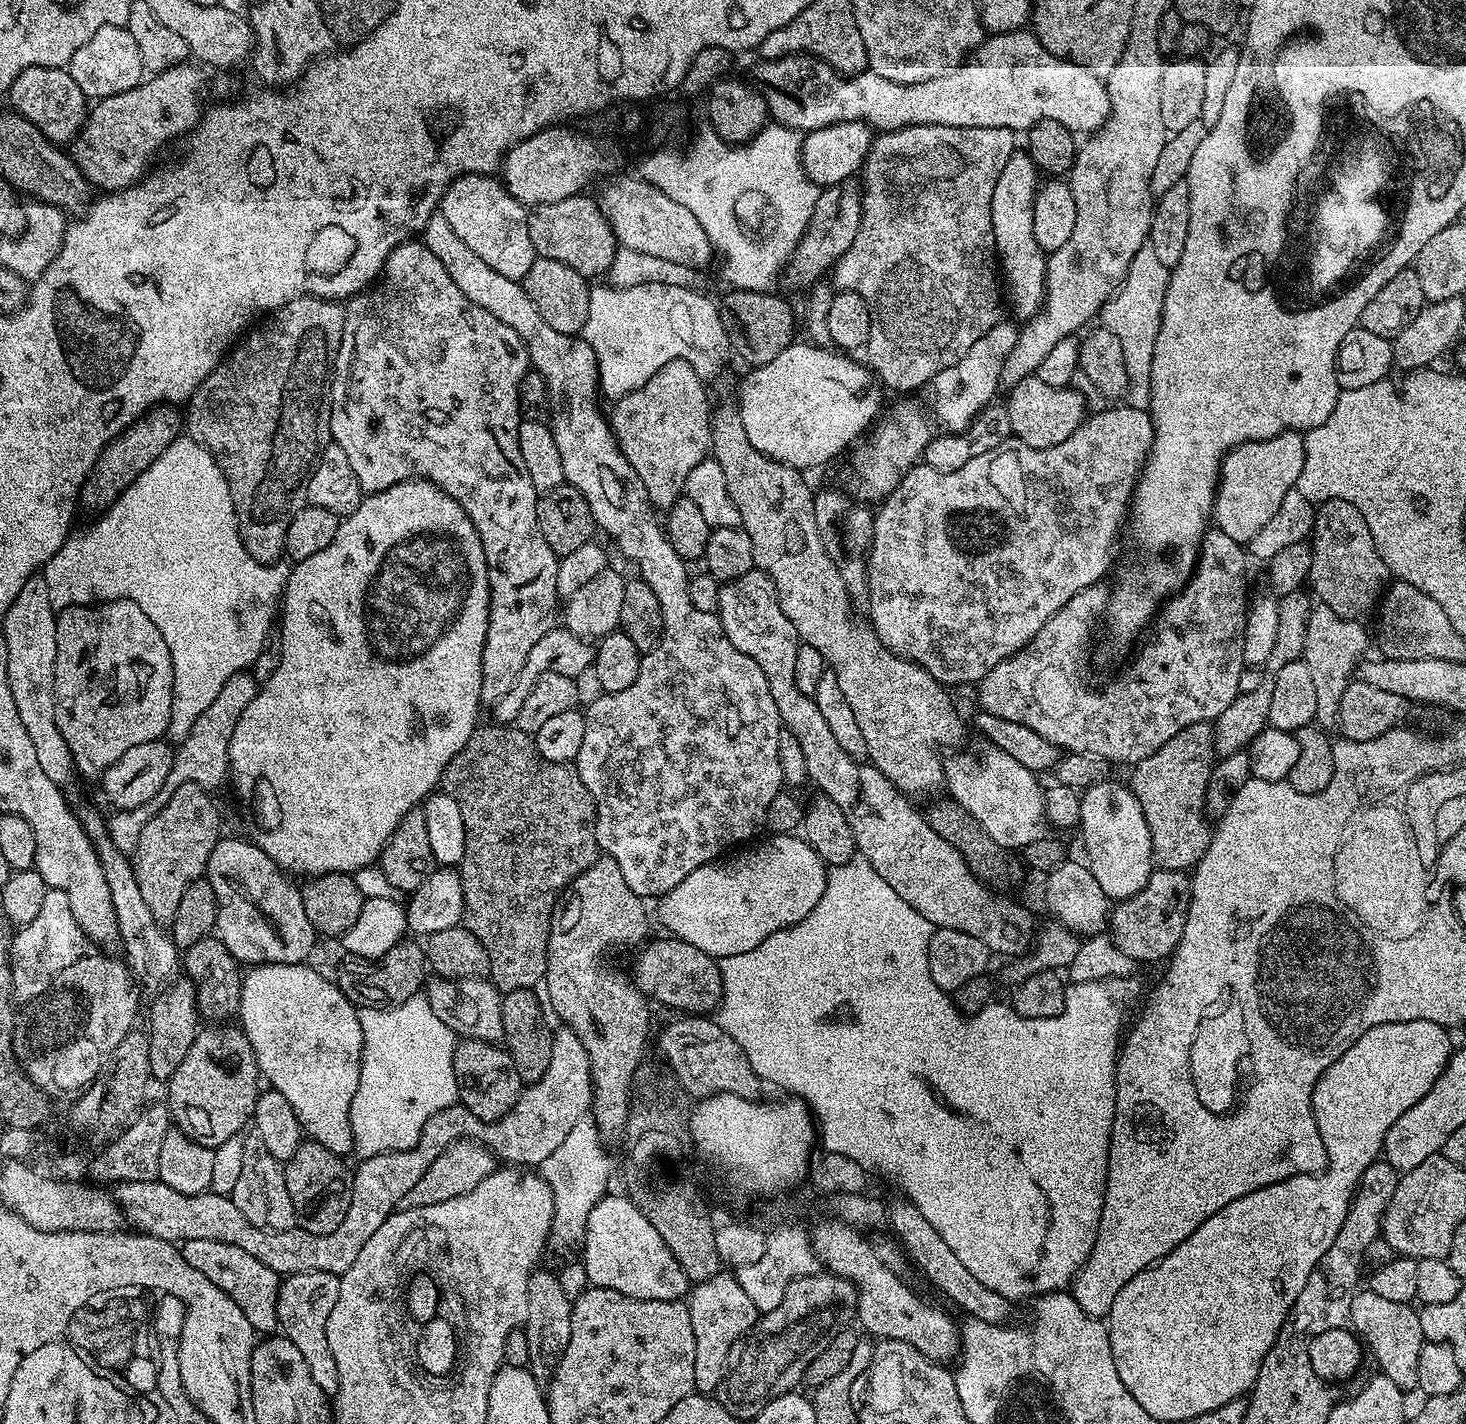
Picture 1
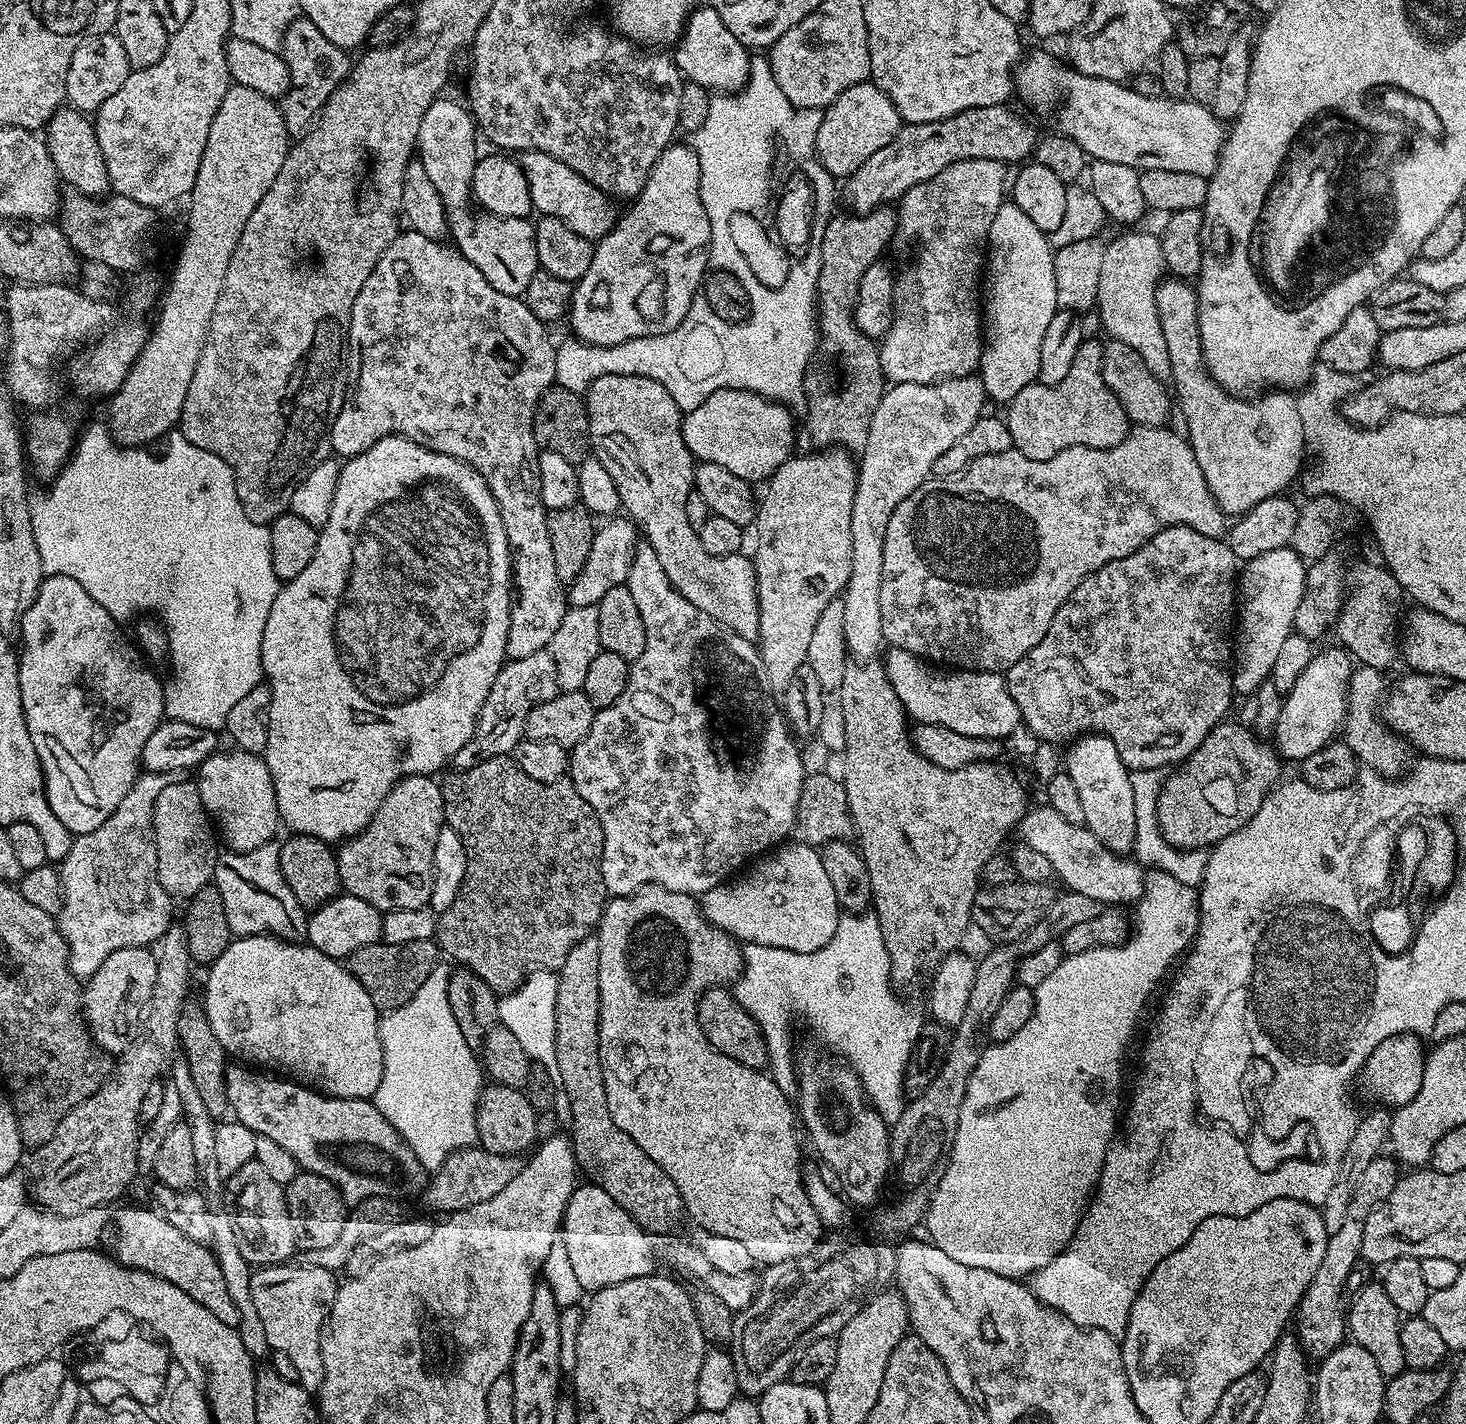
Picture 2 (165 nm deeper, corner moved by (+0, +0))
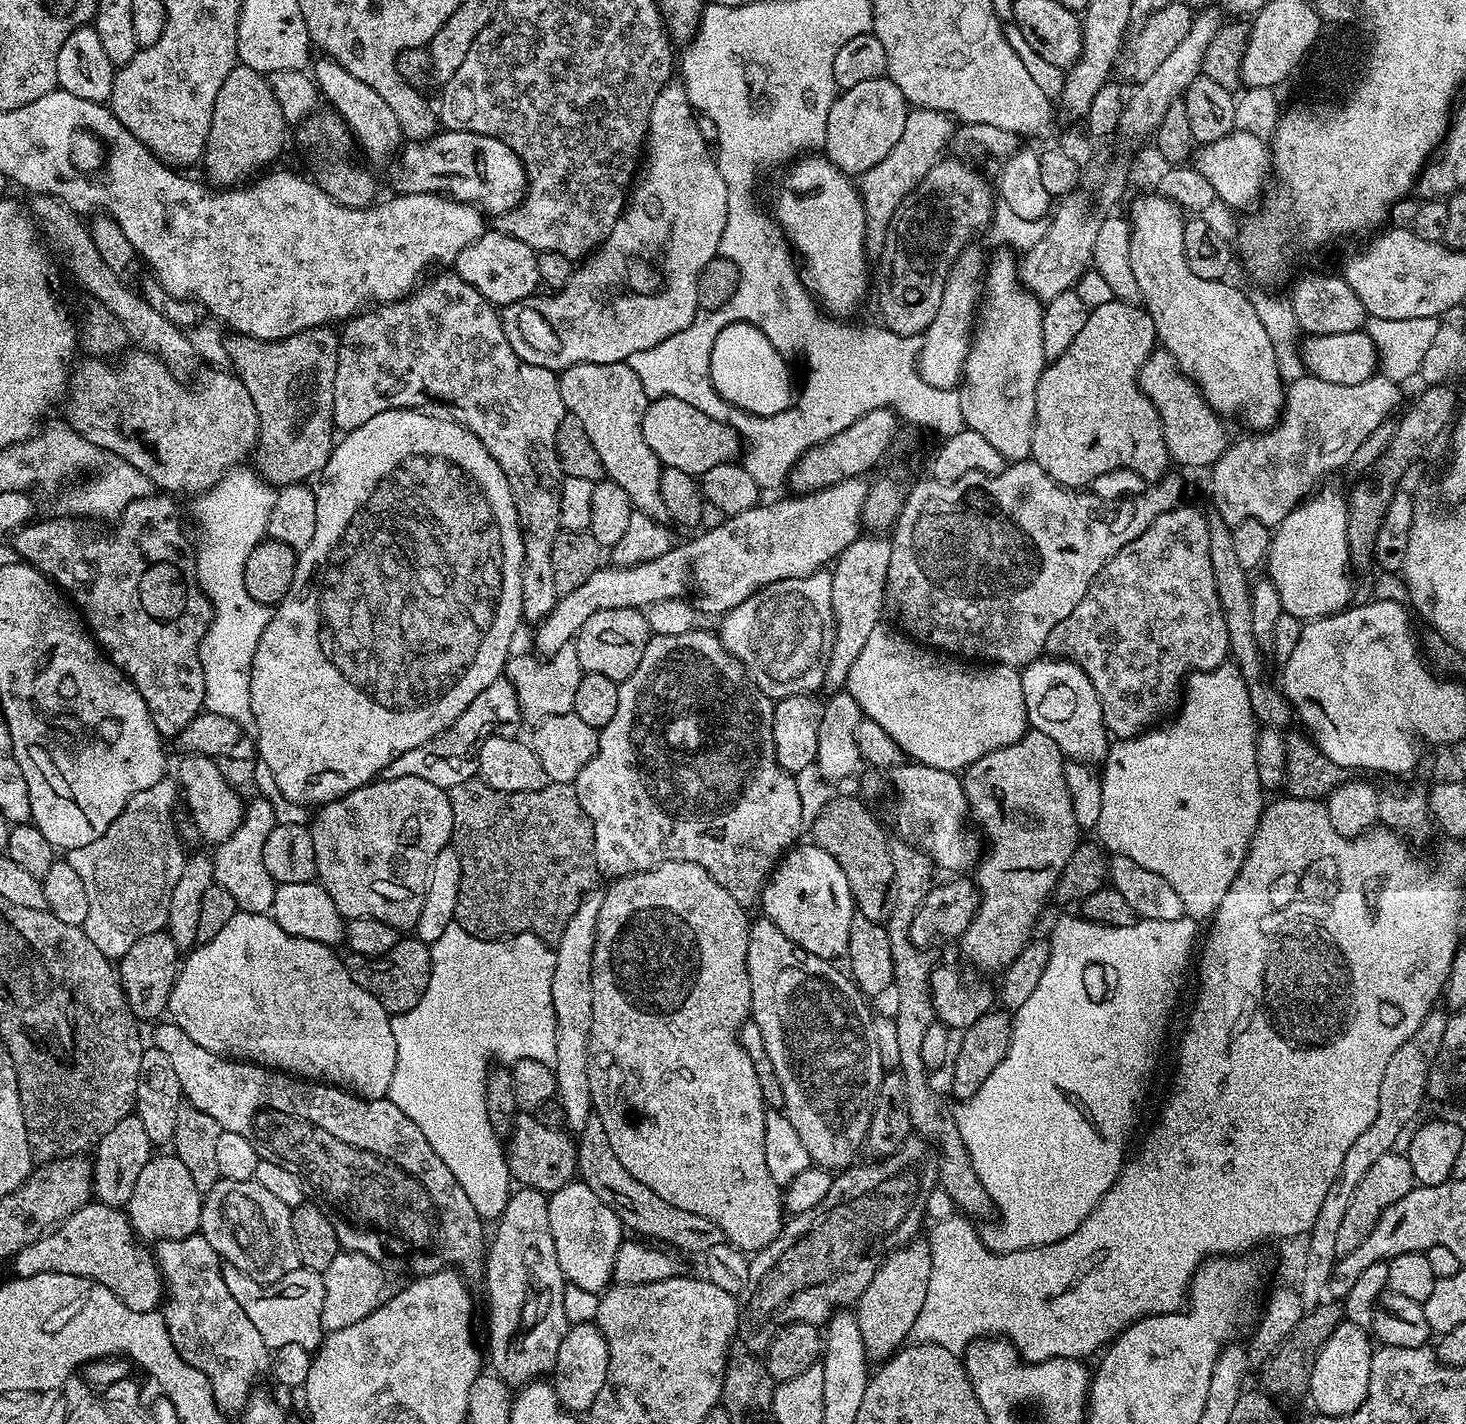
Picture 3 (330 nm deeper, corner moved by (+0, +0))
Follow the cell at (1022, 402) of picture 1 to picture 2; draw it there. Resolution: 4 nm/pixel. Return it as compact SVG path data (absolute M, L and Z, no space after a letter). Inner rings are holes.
M1085 339L1062 382L1031 384L1008 401L1006 419L1015 451L1031 460L1049 460L1070 446L1113 448L1128 437L1130 421L1126 410L1102 378L1104 344L1098 341Z

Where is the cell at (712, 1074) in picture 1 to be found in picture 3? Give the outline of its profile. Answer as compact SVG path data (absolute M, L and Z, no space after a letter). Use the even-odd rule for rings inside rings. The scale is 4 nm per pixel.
M667 860L660 863L658 867L651 868L650 871L636 872L634 875L617 877L612 886L606 888L603 893L603 902L598 918L596 919L596 941L594 942L594 954L592 955L592 985L594 986L594 1022L590 1022L590 1046L588 1047L588 1073L590 1074L590 1090L592 1091L593 1111L597 1113L606 1130L606 1138L610 1138L610 1146L614 1146L614 1154L618 1154L618 1162L642 1182L642 1186L650 1186L658 1198L670 1202L670 1206L678 1206L678 1210L690 1210L694 1214L702 1214L702 1218L710 1218L722 1230L725 1241L733 1244L745 1254L755 1254L762 1251L767 1244L774 1242L774 1238L780 1232L786 1223L786 1209L782 1199L781 1185L770 1178L770 1169L766 1166L766 1105L762 1086L758 1086L758 1074L754 1070L754 1062L742 1050L740 1037L738 1035L740 1028L749 1019L752 1011L752 999L750 998L750 978L746 970L746 956L749 950L749 930L750 916L747 916L747 909L740 904L736 898L725 887L719 886L718 882L708 871L702 869L697 863L686 862L685 860Z

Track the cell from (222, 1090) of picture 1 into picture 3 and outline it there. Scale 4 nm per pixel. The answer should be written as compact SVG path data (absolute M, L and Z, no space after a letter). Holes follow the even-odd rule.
M174 1154L153 1155L139 1174L126 1205L132 1231L144 1242L157 1240L185 1240L200 1231L200 1215L204 1205L202 1194L190 1178L190 1170Z

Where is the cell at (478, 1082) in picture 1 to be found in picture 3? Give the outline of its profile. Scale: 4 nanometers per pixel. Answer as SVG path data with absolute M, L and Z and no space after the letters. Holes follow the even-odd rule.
M532 1114L517 1115L512 1135L506 1140L508 1175L517 1185L533 1188L545 1194L562 1190L562 1186L577 1179L576 1146L571 1135L562 1135L557 1129L542 1126Z

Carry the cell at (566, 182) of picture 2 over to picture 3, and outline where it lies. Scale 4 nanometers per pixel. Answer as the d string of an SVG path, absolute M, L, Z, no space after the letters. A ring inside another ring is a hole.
M442 130L429 140L405 143L396 162L397 193L439 192L464 204L475 204L488 214L516 208L528 191L528 171L520 155L506 142L486 134Z

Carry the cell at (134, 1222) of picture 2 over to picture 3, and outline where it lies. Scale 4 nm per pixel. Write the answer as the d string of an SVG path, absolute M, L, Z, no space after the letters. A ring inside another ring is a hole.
M89 1202L38 1237L30 1246L17 1252L11 1264L16 1276L53 1272L96 1280L130 1310L155 1312L166 1296L164 1277L160 1274L155 1255L143 1247L147 1248L138 1242L136 1233L132 1231L127 1211L99 1202Z

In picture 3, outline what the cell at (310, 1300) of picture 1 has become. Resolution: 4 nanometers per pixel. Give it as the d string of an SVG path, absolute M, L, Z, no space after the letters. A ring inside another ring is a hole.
M224 1266L222 1278L226 1282L226 1287L230 1289L230 1294L234 1294L234 1302L238 1302L242 1310L246 1310L246 1318L254 1322L258 1334L262 1334L262 1342L266 1342L269 1350L275 1350L290 1343L309 1350L320 1347L326 1335L320 1321L324 1298L321 1273L301 1266L290 1274L262 1286L254 1278L242 1274L242 1270Z

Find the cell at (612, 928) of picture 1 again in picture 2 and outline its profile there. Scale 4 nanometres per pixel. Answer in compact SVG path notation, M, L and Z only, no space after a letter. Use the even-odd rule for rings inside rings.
M596 938L578 942L556 977L558 1002L554 1002L554 1072L563 1099L564 1096L568 1099L568 1112L572 1115L570 1139L576 1167L583 1175L584 1172L588 1175L585 1177L591 1183L606 1190L606 1194L610 1194L610 1198L614 1198L614 1202L618 1202L618 1206L622 1206L622 1210L626 1210L626 1214L630 1214L630 1218L634 1218L645 1232L672 1232L679 1226L680 1219L686 1216L678 1186L674 1186L662 1166L651 1160L626 1132L618 1130L618 1126L614 1126L614 1118L610 1118L598 1042L598 958L599 942Z

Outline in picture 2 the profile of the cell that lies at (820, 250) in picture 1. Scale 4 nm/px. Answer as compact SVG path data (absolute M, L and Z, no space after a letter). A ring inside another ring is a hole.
M1004 104L982 106L981 108L971 108L962 114L938 122L904 124L898 130L898 134L894 134L894 138L890 138L890 142L886 142L886 146L882 146L882 150L870 154L870 158L866 158L866 162L862 162L862 166L858 166L858 170L854 170L854 174L847 177L845 184L848 185L845 188L843 185L842 188L843 199L844 196L848 199L848 204L852 207L849 209L853 213L865 214L872 212L875 208L882 208L899 201L900 197L908 193L911 188L942 174L956 162L996 160L1000 164L1011 166L1011 164L1019 165L1021 162L1027 161L1033 155L1038 143L1036 128L1030 121L1023 120L1014 109L1008 107Z

